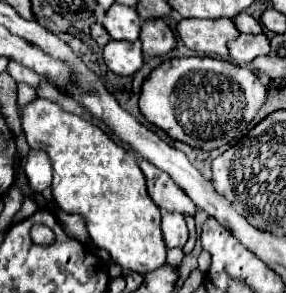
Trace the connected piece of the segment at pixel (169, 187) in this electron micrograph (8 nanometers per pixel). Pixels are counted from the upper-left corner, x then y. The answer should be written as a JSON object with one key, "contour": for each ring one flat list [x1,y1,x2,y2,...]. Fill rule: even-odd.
{"contour":[[141,161,141,171,147,179,147,191,149,197,155,201,155,205,161,211,169,213,181,213,181,215,195,215,197,207,195,203,187,197,187,193,167,177,159,167,151,165,149,161]]}

